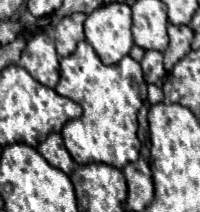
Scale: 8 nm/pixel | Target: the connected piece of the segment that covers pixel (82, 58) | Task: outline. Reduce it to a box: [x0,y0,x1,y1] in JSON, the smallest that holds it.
[54,42,146,170]

